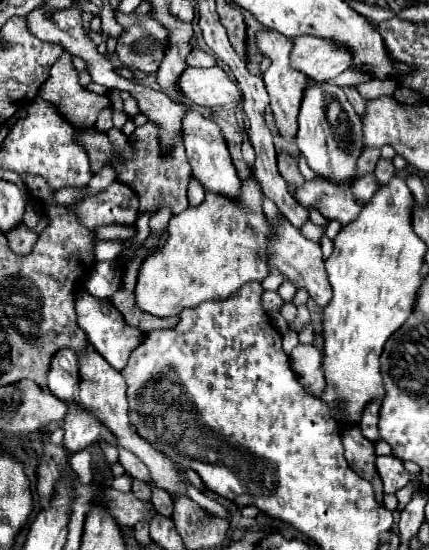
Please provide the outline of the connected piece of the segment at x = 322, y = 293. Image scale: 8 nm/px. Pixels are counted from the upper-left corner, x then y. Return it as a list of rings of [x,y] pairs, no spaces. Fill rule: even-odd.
[[[282,219],[278,229],[272,227],[272,247],[270,247],[270,251],[272,251],[272,255],[270,255],[272,257],[272,265],[282,275],[286,275],[298,289],[306,289],[308,295],[320,307],[328,305],[328,299],[332,299],[332,287],[328,287],[328,275],[326,275],[320,243],[306,239],[298,227],[292,227],[286,219]]]

